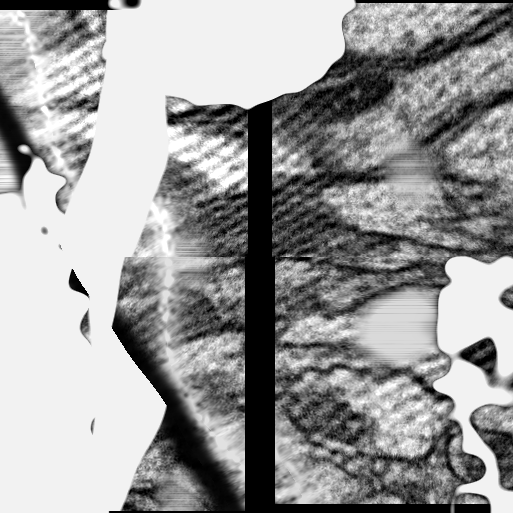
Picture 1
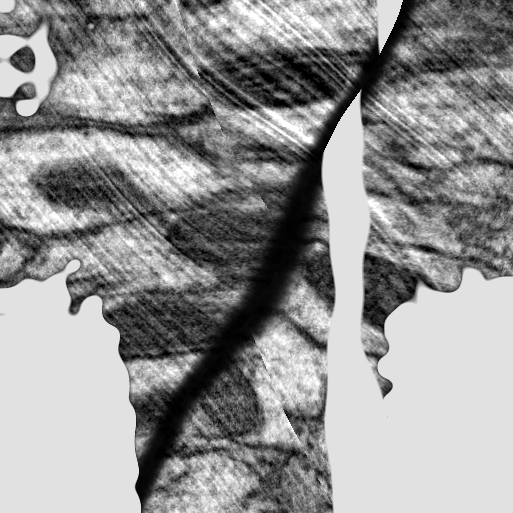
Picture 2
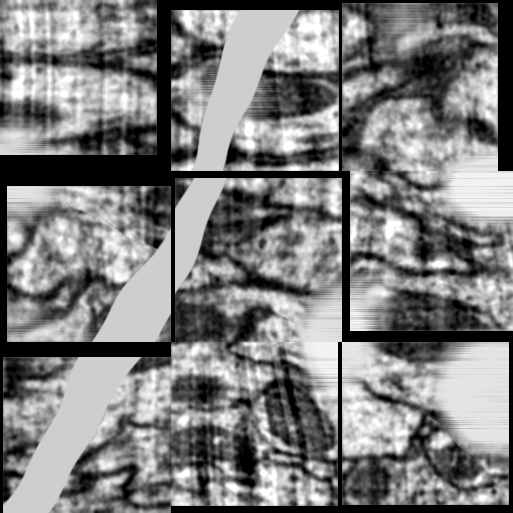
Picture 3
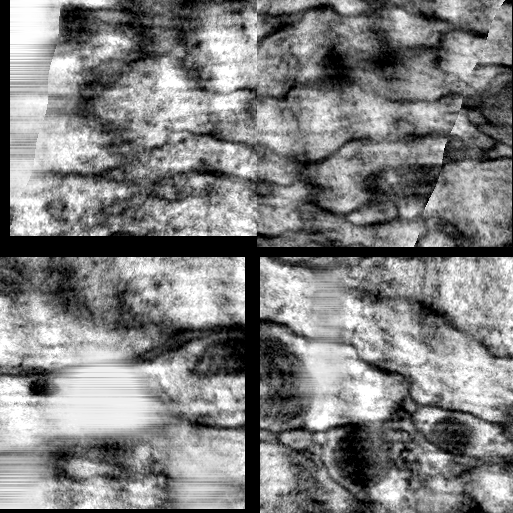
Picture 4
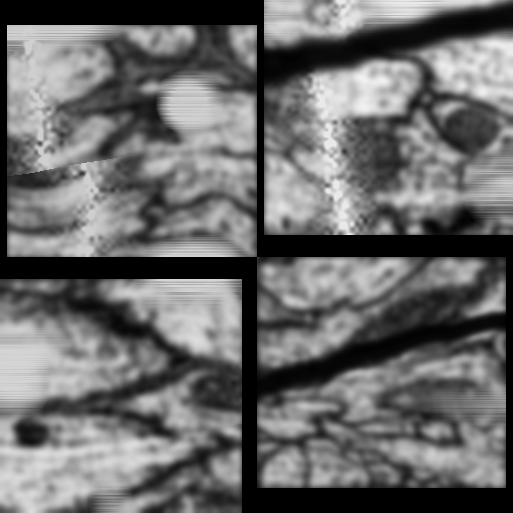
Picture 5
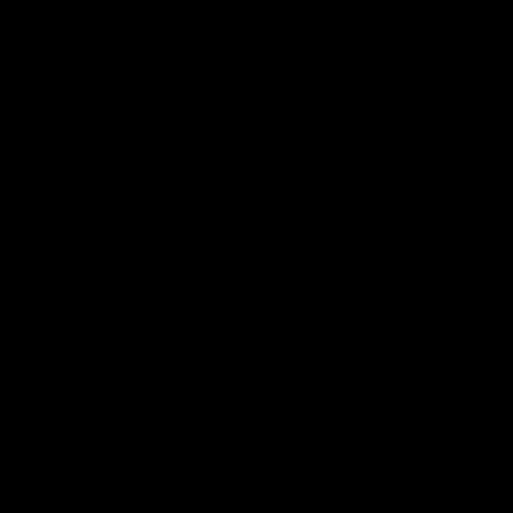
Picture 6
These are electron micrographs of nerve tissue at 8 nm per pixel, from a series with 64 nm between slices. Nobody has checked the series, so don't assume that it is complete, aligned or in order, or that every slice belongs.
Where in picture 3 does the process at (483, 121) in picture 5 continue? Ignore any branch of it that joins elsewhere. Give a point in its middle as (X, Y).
(468, 465)

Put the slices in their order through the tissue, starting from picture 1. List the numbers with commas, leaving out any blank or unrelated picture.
1, 2, 3, 5, 4

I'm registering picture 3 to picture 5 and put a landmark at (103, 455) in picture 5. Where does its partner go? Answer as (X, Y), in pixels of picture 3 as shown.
(77, 98)

